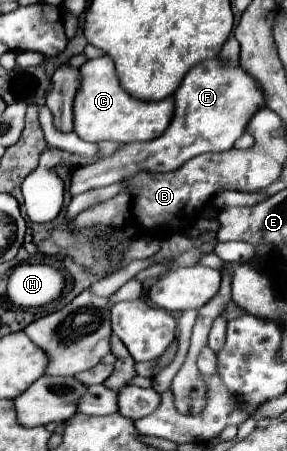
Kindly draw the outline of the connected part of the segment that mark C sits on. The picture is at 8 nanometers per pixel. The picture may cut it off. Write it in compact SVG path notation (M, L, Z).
M107 57L87 61L85 65L79 67L79 73L81 73L81 83L73 103L73 121L75 121L75 133L83 141L91 143L151 141L167 129L173 117L173 97L157 103L143 103L129 97L117 81L113 61L109 61Z

